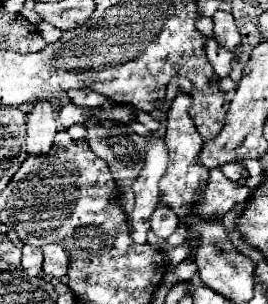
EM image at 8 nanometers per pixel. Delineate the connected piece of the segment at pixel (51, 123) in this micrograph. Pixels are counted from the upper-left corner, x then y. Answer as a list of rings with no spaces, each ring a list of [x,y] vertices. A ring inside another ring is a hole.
[[[38,102],[28,112],[26,126],[26,152],[34,158],[44,158],[50,152],[54,136],[58,132],[58,118],[54,114],[54,108],[48,102]]]

